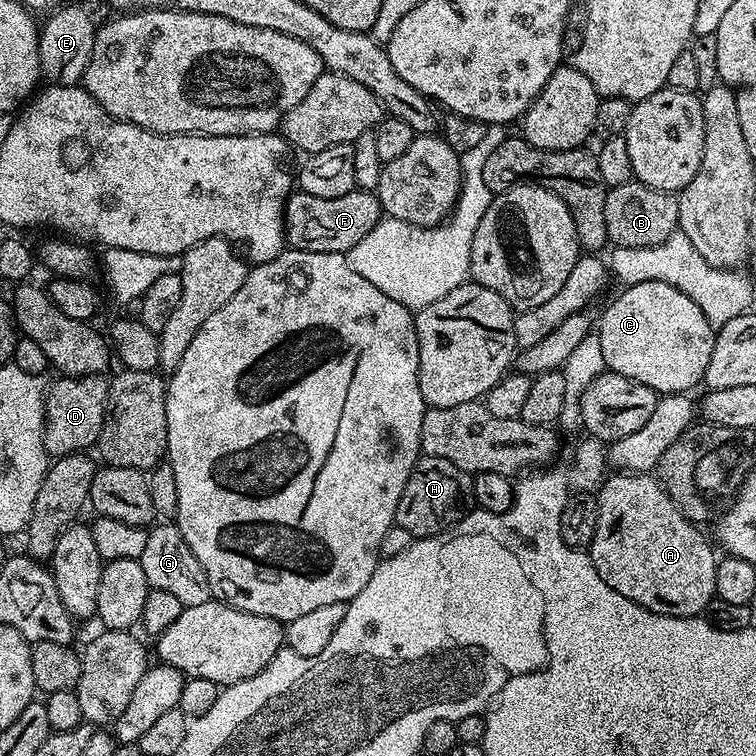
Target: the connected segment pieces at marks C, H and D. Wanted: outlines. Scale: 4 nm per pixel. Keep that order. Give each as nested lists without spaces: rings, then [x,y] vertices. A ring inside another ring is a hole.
[[[642,282],[629,284],[624,293],[598,316],[598,335],[602,342],[602,358],[607,371],[617,372],[634,382],[642,382],[642,386],[650,386],[658,394],[670,392],[687,393],[697,383],[703,381],[706,366],[710,366],[710,354],[714,354],[716,332],[712,323],[682,294],[682,290],[674,290],[674,286],[666,286],[666,282]]]
[[[421,455],[416,461],[414,470],[406,482],[406,490],[402,490],[402,498],[396,507],[395,523],[401,524],[414,538],[435,536],[437,532],[453,525],[473,507],[472,476],[462,471],[454,462],[446,462],[446,458]]]
[[[103,375],[77,376],[75,378],[60,378],[56,385],[49,387],[44,402],[44,445],[49,457],[59,458],[69,456],[72,452],[84,452],[95,445],[100,439],[102,422],[108,405],[109,381]]]

